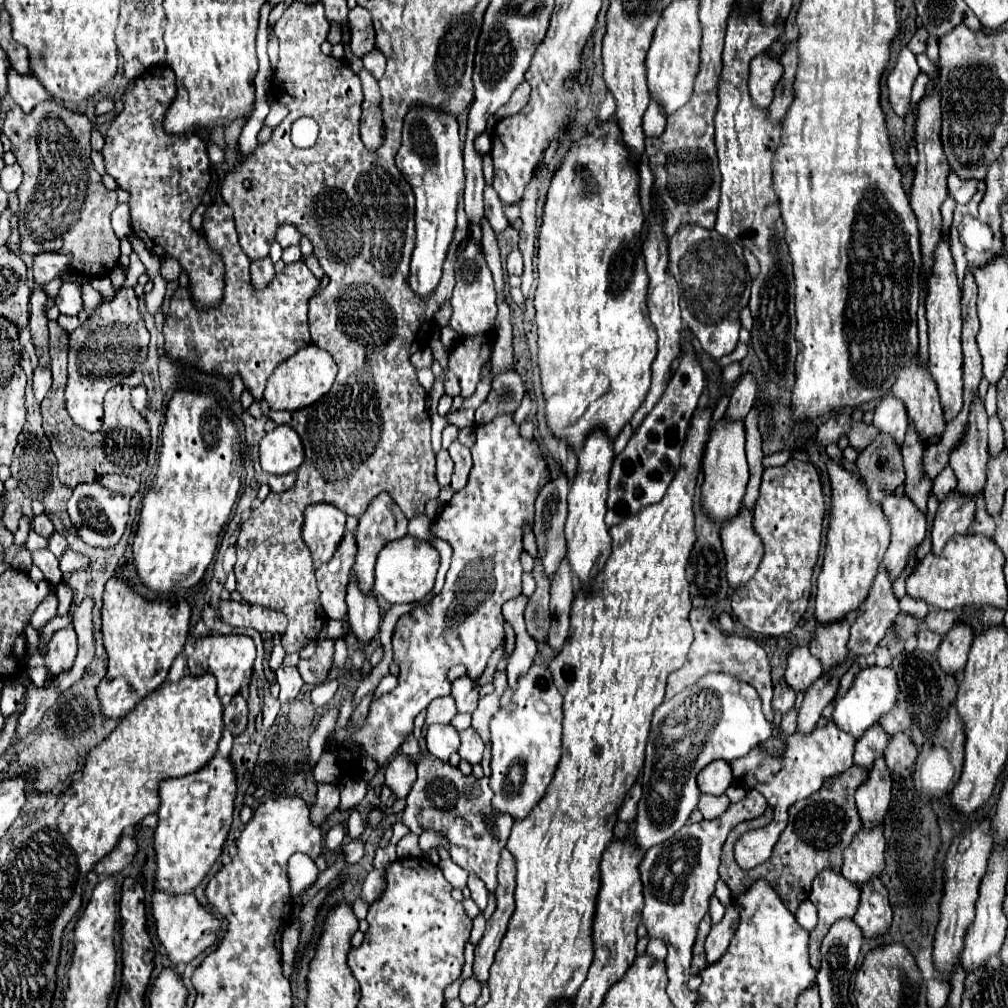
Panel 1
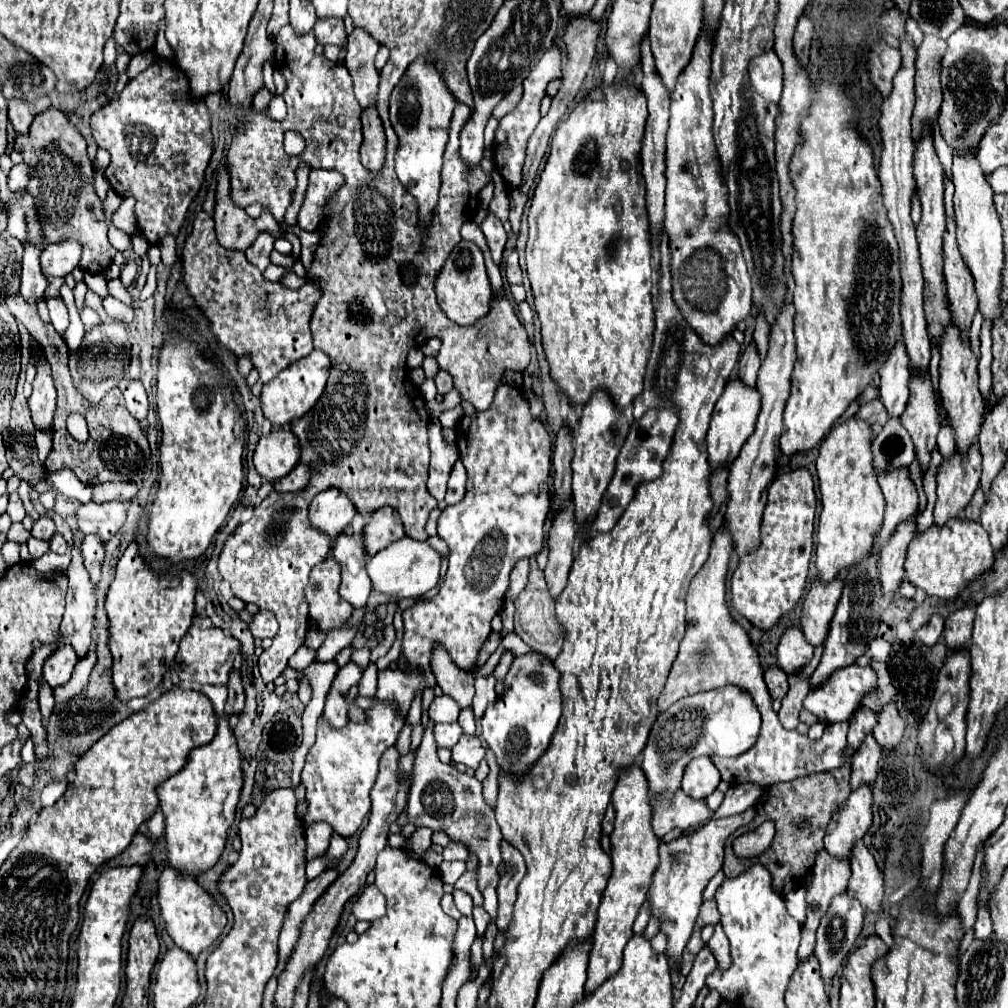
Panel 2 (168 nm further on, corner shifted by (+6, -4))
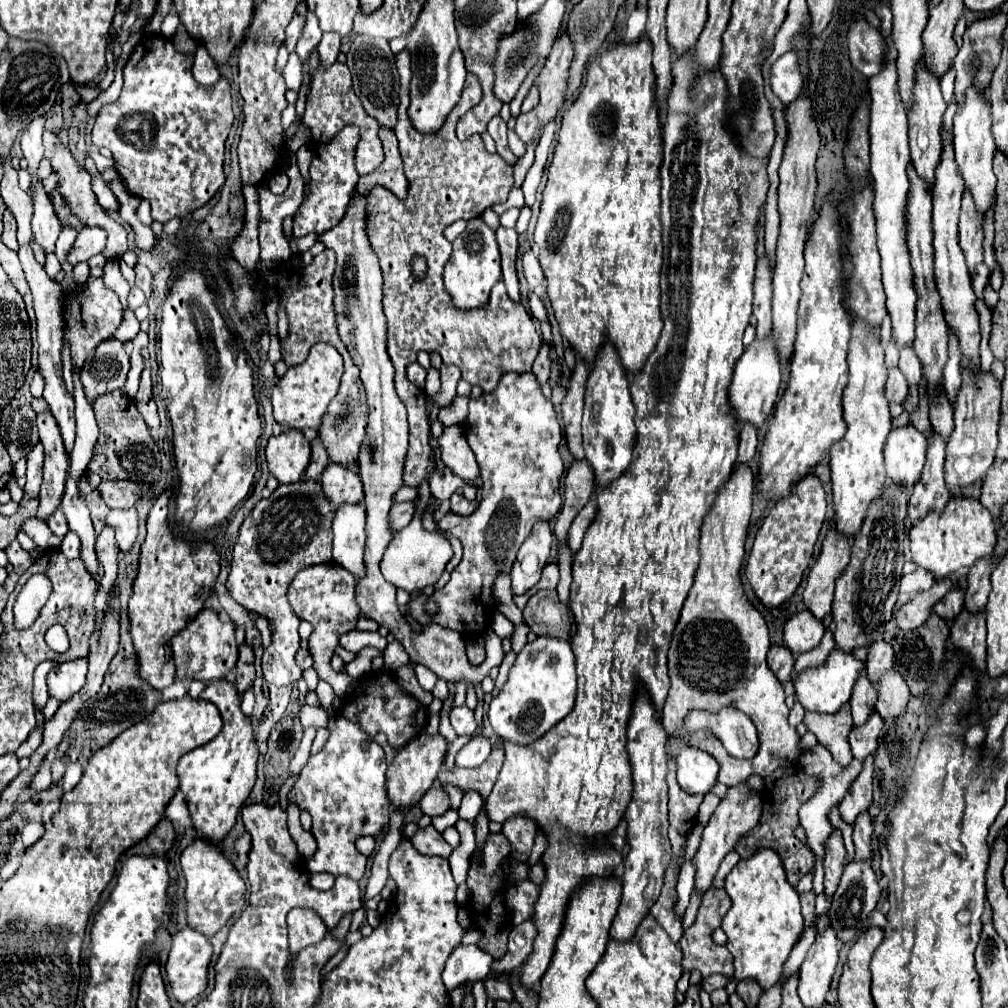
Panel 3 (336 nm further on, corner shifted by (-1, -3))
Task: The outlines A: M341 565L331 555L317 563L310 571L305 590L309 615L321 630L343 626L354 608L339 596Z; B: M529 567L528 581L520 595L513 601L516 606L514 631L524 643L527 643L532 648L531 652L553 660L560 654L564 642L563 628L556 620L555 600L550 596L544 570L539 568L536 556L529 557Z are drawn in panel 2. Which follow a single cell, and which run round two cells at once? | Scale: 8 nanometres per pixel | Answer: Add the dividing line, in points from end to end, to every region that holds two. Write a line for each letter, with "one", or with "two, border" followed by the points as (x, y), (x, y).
A: one
B: one

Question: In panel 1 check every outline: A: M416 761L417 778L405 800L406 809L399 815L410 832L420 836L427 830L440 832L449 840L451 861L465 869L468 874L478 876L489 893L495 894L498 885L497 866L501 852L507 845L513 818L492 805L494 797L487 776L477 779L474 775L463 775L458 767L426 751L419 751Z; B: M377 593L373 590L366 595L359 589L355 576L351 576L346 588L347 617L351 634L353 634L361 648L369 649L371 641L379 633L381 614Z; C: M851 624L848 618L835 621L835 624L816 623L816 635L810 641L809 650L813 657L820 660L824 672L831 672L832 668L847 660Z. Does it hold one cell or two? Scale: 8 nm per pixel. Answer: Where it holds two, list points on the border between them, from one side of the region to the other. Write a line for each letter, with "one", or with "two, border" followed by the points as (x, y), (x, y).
A: one
B: one
C: one

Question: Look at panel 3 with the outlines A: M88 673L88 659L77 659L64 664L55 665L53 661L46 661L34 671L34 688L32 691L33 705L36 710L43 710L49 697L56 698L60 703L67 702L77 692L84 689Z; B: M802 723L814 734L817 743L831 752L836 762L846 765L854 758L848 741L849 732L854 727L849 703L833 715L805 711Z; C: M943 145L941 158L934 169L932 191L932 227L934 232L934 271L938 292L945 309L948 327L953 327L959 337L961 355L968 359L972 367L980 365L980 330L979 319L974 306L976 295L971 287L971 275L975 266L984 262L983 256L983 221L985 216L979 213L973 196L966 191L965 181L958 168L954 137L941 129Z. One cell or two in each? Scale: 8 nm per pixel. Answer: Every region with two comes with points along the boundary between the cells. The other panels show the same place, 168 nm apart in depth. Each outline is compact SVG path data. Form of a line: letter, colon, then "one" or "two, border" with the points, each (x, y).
A: two, border (56, 665), (46, 674), (45, 679), (47, 693), (50, 696)
B: one
C: two, border (965, 190), (961, 196), (957, 231), (958, 244), (970, 272)

